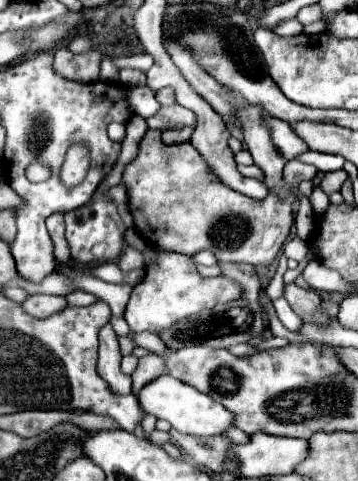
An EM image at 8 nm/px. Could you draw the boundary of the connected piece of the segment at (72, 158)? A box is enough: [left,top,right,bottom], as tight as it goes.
[61,143,89,187]

